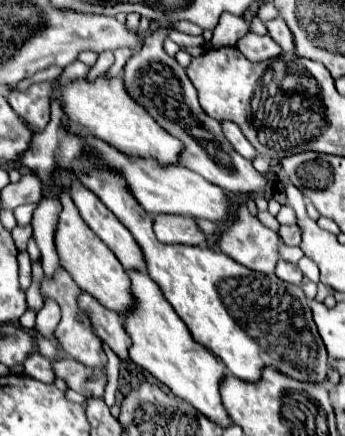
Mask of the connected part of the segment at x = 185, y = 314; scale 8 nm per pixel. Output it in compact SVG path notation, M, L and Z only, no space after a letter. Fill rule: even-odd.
M87 155L73 163L73 171L77 179L135 235L147 259L149 277L159 285L193 339L213 351L227 365L231 375L241 381L257 383L263 367L275 367L277 371L283 371L283 375L291 375L299 381L321 383L327 379L327 349L319 339L309 301L301 287L283 283L279 277L255 273L225 253L215 253L203 245L177 247L161 243L153 233L151 215L139 207L119 175ZM303 353L307 353L309 359Z

